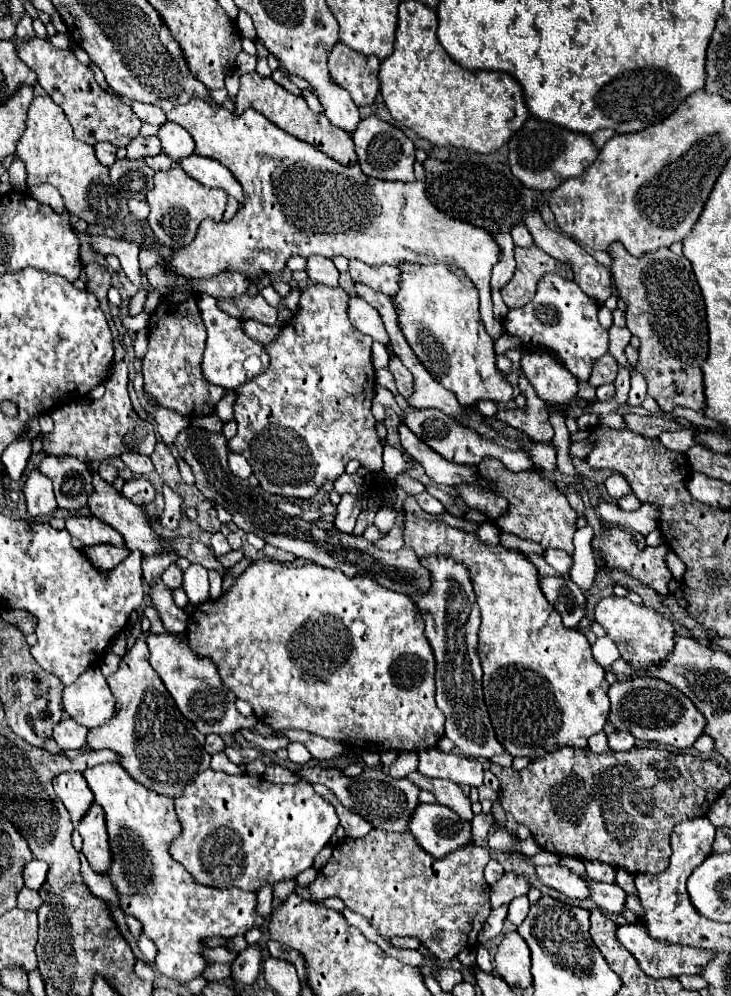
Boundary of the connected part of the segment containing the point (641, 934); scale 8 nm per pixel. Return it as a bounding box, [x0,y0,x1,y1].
[617,924,713,978]

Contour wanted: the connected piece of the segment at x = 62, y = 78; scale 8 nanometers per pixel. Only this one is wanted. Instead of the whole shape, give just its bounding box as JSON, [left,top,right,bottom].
[13,38,141,148]

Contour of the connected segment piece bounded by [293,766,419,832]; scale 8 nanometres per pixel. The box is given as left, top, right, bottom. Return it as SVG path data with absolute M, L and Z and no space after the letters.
M301 766L293 770L293 774L301 780L307 780L309 784L321 782L331 792L337 794L339 802L347 806L349 810L357 812L361 818L373 824L373 828L381 828L385 832L407 832L411 816L415 808L419 806L419 788L407 780L395 780L389 774L381 772L379 768L365 768L361 776L347 778L339 768L321 768L321 766Z

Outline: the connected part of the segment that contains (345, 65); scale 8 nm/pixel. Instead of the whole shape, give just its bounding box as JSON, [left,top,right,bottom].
[329,42,379,106]

